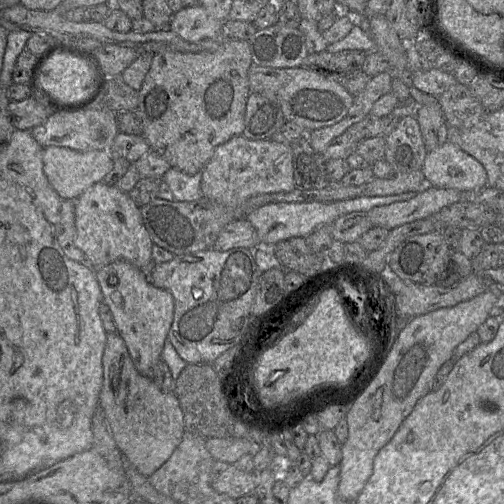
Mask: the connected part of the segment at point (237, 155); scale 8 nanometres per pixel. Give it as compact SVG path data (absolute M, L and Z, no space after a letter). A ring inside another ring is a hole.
M243 134L218 145L201 172L203 197L227 207L237 207L257 194L290 192L296 188L290 145L271 139L249 139Z

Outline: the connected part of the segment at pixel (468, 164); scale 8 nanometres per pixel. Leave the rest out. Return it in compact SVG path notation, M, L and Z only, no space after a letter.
M450 141L427 151L422 172L428 186L475 192L487 185L484 166Z

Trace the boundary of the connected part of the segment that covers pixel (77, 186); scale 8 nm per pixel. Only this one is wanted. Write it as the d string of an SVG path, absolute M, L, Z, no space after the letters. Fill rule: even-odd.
M47 146L43 150L44 173L62 200L76 200L88 187L101 182L112 168L111 149L80 151L69 147Z

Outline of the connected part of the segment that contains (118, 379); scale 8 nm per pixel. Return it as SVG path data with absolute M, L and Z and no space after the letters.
M118 332L107 333L102 364L104 373L99 405L126 461L149 477L172 455L185 432L179 401L173 392L163 392L151 378L137 371Z

